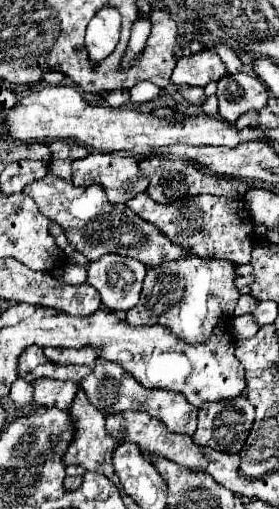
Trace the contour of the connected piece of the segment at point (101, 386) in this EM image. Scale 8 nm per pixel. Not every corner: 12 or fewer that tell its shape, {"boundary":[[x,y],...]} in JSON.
{"boundary":[[96,359],[80,381],[104,415],[142,411],[192,437],[198,409],[182,393],[142,387]]}

